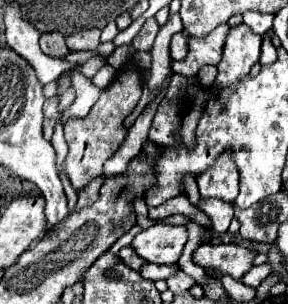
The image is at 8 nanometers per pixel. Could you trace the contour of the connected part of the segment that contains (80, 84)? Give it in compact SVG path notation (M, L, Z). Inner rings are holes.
M73 73L71 83L73 83L73 87L75 87L77 97L75 97L75 101L65 109L65 113L63 113L63 117L61 117L61 123L67 123L71 117L85 117L85 115L89 113L89 109L95 105L97 97L101 95L101 89L95 87L95 85L91 83L91 79L83 77L81 73Z

